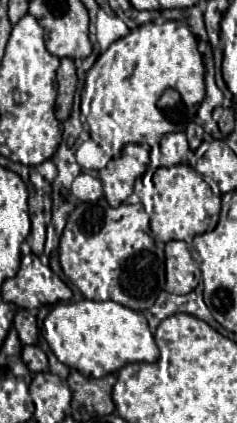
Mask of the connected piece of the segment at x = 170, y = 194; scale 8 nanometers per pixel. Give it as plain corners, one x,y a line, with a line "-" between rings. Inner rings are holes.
161,140
159,144
151,147
149,166
142,178
137,179
134,184
134,193
149,214
151,236
164,243
169,240
183,240
191,244
197,234
205,234
217,226
221,210
221,192
217,184
211,178
201,176
195,166
177,164
171,168
159,167
169,167
161,166

